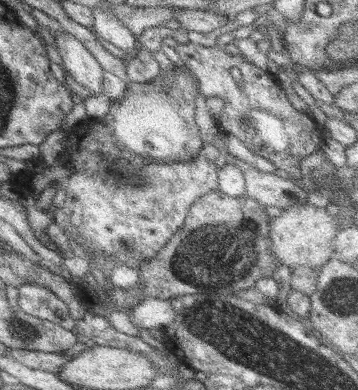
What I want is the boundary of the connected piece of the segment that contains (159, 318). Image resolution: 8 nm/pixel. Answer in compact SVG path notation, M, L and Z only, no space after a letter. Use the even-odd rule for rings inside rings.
M144 298L131 310L130 322L137 329L164 327L175 318L170 299Z

